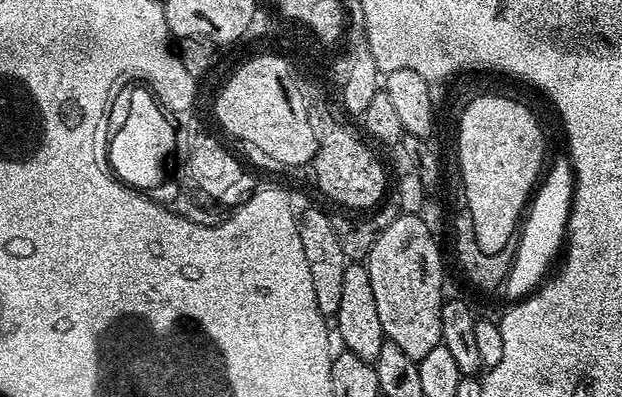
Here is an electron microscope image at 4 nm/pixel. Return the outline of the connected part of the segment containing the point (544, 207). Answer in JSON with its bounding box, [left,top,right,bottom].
[491,157,574,302]

